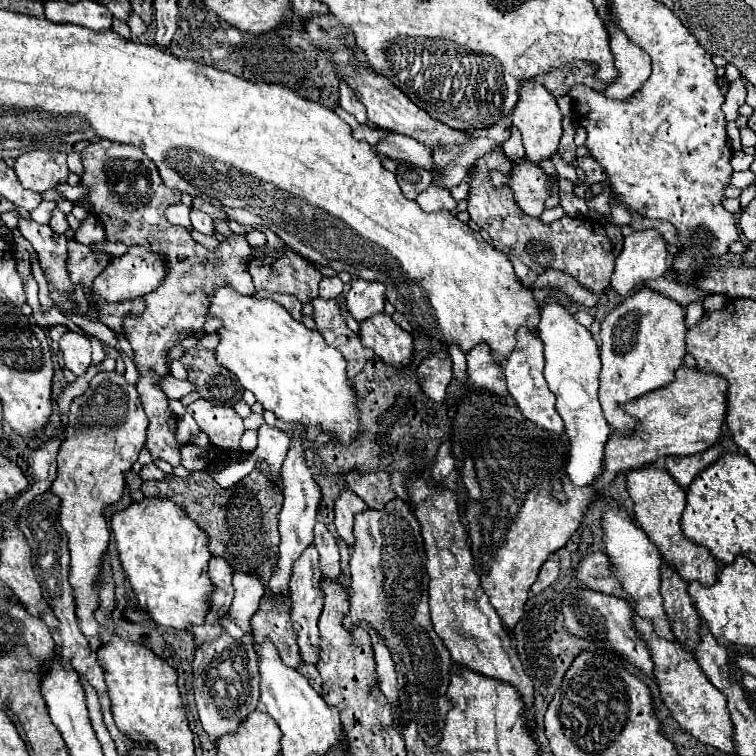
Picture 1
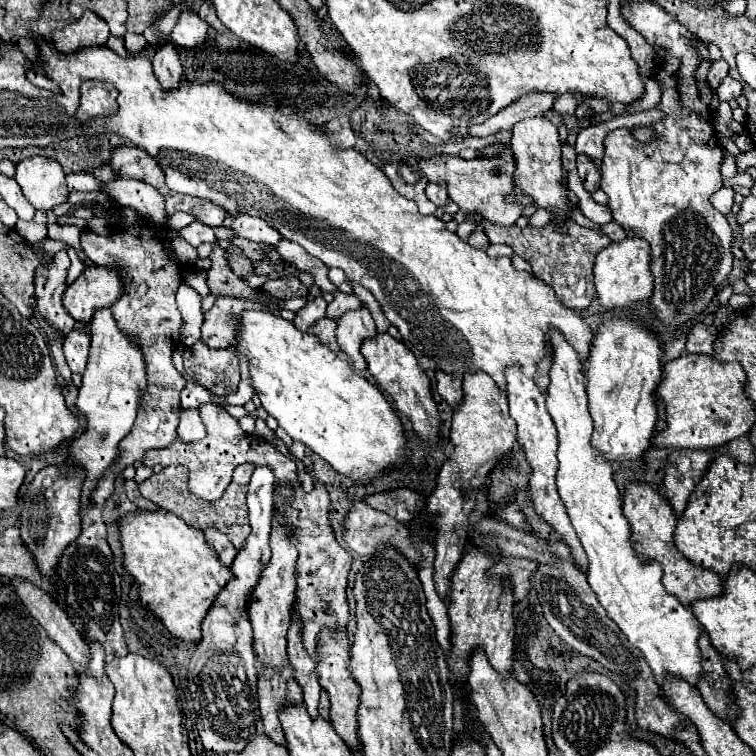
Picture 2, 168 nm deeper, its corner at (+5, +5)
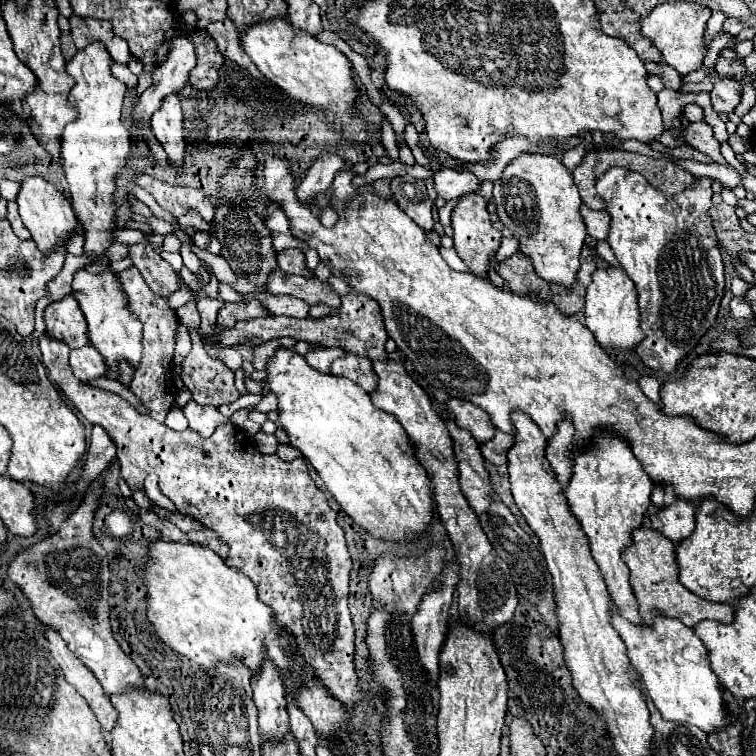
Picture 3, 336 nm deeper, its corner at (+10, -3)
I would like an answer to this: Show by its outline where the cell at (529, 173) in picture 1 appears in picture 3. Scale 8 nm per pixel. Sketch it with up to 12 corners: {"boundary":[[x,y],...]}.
{"boundary":[[479,192],[451,214],[453,242],[473,274],[485,274],[501,232]]}

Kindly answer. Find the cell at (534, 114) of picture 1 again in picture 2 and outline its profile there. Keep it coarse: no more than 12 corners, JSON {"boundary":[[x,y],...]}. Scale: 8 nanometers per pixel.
{"boundary":[[544,116],[514,126],[514,188],[560,228],[568,200],[558,128]]}

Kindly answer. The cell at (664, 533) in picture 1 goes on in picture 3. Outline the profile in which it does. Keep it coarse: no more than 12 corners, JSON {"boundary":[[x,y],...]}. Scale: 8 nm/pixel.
{"boundary":[[635,528],[621,552],[639,614],[687,626],[733,622],[733,606],[709,602],[677,576],[675,544]]}

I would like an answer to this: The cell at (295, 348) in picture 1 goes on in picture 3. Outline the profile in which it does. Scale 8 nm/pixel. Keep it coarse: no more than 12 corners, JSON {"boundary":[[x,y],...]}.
{"boundary":[[293,348],[267,358],[279,424],[377,538],[433,518],[395,416]]}

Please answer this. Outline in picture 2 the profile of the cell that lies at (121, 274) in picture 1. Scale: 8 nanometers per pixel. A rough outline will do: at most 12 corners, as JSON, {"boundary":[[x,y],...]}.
{"boundary":[[86,268],[62,294],[64,310],[82,324],[122,292],[110,268]]}

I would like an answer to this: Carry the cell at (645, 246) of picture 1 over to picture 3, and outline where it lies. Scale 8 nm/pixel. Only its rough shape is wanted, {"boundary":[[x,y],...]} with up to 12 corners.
{"boundary":[[621,266],[593,272],[585,326],[605,348],[641,340],[637,290]]}

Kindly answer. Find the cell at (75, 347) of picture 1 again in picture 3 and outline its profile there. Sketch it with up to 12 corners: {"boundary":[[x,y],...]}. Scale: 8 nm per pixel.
{"boundary":[[93,346],[71,350],[69,366],[81,382],[105,374]]}

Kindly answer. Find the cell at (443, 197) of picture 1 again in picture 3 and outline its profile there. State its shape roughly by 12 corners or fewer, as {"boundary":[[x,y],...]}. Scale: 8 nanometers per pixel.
{"boundary":[[441,168],[435,192],[455,200],[479,188],[473,174]]}

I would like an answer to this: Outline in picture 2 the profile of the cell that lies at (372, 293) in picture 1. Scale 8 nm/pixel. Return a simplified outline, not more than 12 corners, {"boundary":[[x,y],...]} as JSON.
{"boundary":[[368,308],[342,316],[336,330],[340,352],[366,376],[360,354],[364,340],[374,338],[376,324]]}

